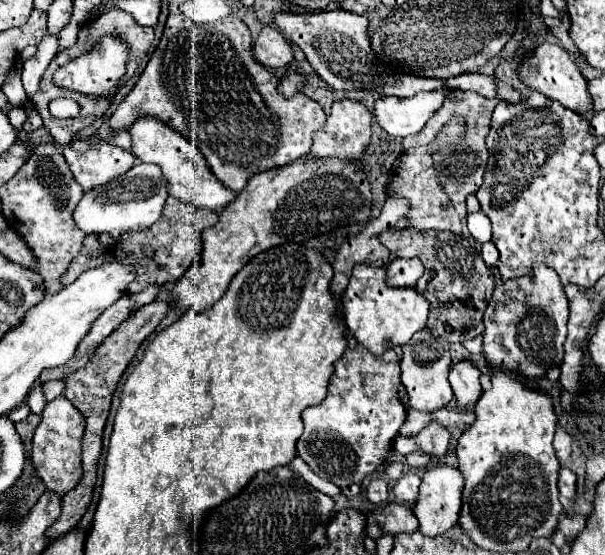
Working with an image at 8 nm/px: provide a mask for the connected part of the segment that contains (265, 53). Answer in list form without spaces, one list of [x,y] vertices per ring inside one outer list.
[[[265,26],[263,32],[259,34],[253,46],[253,56],[255,60],[259,60],[263,66],[269,66],[269,68],[283,68],[291,64],[295,58],[293,48],[285,40],[285,36],[271,26]]]

